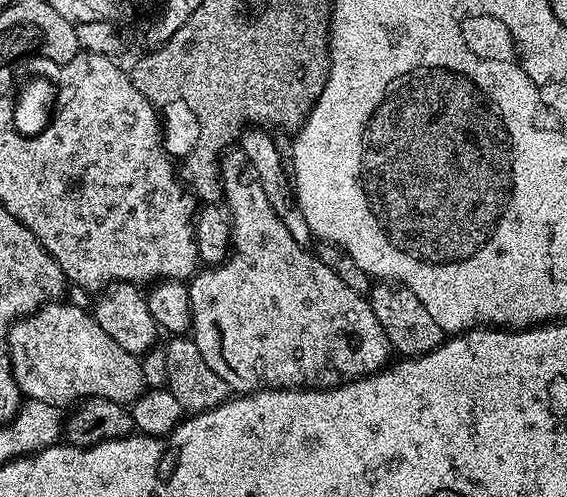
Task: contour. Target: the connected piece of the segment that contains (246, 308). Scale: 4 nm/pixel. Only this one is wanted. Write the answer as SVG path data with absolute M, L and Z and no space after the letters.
M233 148L224 153L219 162L219 176L222 195L229 206L229 221L232 227L232 249L229 257L220 266L212 268L198 269L192 278L188 279L189 303L191 304L191 316L193 325L191 327L191 337L193 343L203 352L203 360L207 360L207 365L213 369L223 380L227 380L230 391L238 395L247 394L254 390L264 390L266 388L280 388L282 390L295 390L298 388L328 388L330 386L341 386L345 382L353 382L357 378L363 378L366 374L372 374L384 367L390 361L391 347L387 336L383 332L383 324L375 320L375 312L371 308L366 295L355 292L355 288L347 288L323 260L319 260L312 249L303 247L291 232L287 232L287 227L283 225L283 220L275 216L275 208L271 208L263 188L259 184L259 172L251 167L251 162L247 160L244 153L239 148Z

